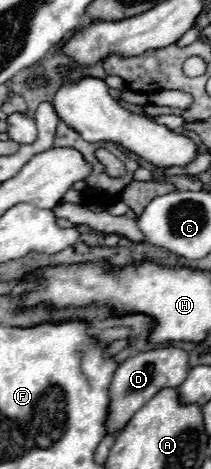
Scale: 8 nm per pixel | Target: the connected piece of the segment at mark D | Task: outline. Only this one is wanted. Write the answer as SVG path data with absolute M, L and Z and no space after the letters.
M164 346L156 350L138 352L130 356L128 360L124 360L114 372L114 378L110 384L110 412L108 412L106 430L108 432L122 430L126 422L136 414L136 410L140 410L158 390L168 388L168 386L178 388L186 380L188 372L190 372L188 352L176 346Z

